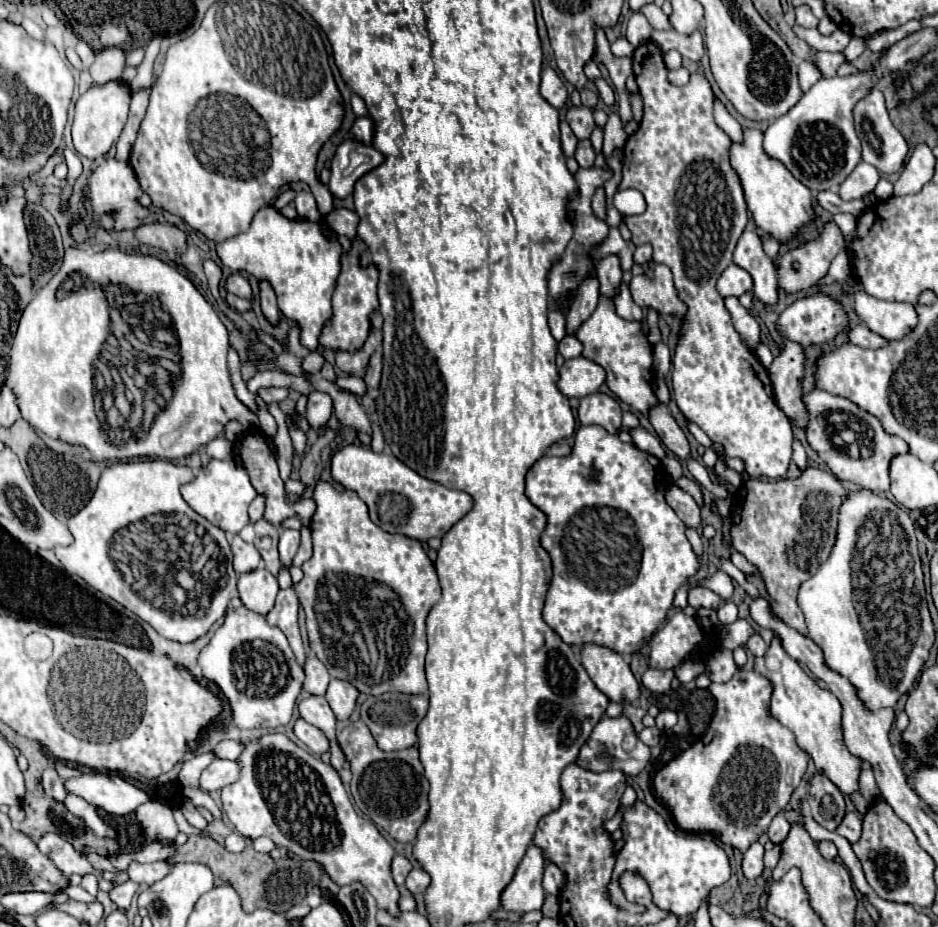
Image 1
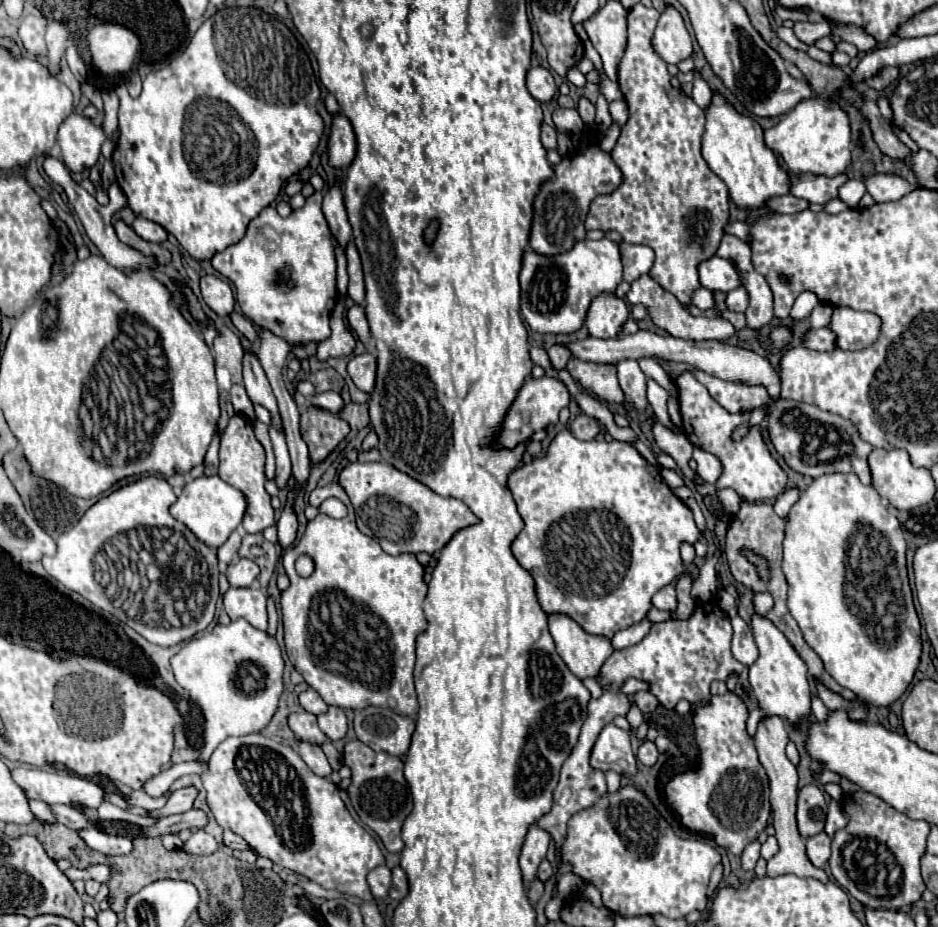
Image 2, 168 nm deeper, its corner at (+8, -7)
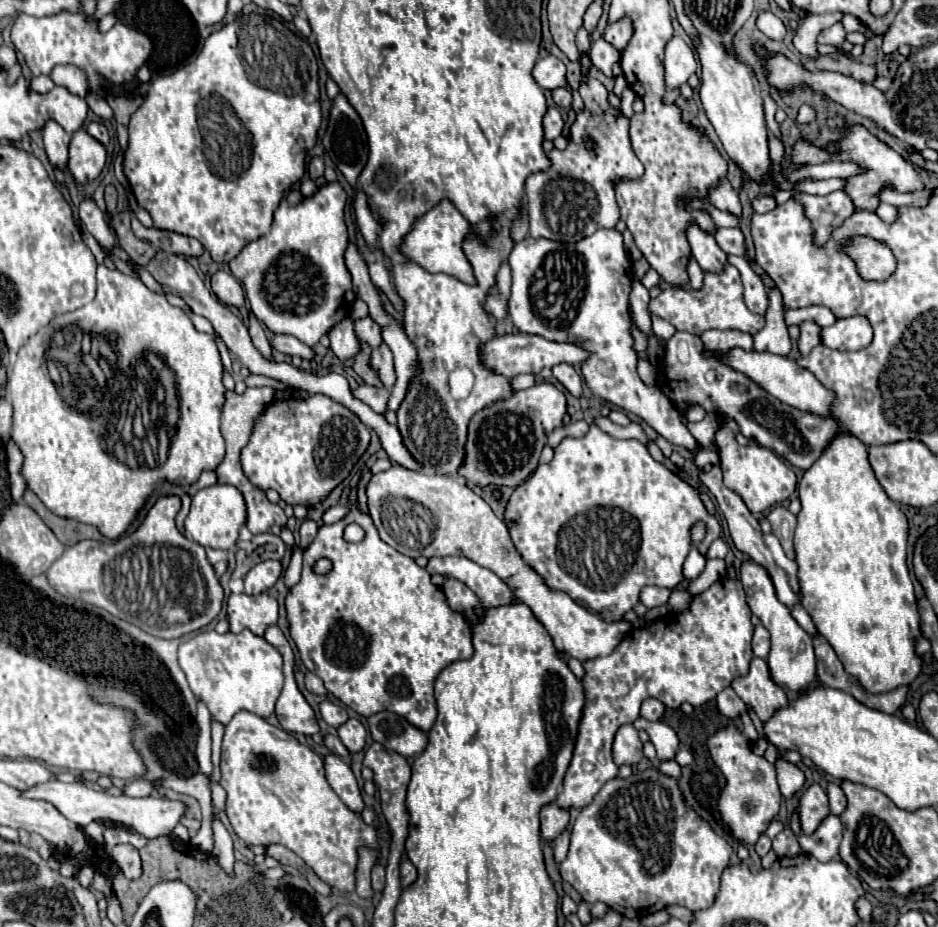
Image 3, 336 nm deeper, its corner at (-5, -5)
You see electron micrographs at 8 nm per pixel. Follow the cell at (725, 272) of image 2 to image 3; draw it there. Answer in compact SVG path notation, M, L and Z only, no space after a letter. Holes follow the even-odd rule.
M690 224L688 230L686 230L686 238L688 238L688 244L690 244L692 252L694 252L694 258L700 264L702 270L720 272L724 268L726 254L716 244L712 234L704 232L698 224Z

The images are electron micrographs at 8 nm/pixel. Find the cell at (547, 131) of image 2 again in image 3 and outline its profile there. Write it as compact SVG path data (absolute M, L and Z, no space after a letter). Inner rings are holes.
M548 108L546 114L544 114L544 138L546 140L554 140L562 134L562 116L556 108Z

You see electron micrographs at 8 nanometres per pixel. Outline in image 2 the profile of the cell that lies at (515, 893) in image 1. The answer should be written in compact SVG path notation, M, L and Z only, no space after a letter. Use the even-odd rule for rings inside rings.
M535 824L529 828L527 838L523 842L523 848L521 848L521 856L519 856L519 866L521 866L525 886L529 886L537 878L539 862L543 862L547 848L549 848L549 842L551 842L551 838L545 830L541 830Z

